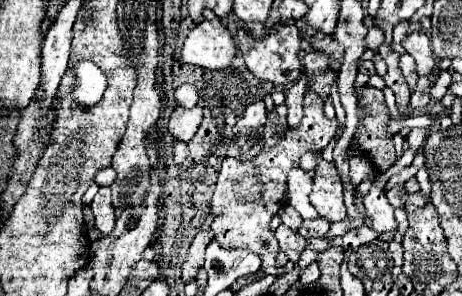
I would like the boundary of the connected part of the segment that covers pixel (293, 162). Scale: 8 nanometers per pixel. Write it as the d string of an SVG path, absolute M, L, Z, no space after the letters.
M307 91L303 99L303 109L305 115L301 119L301 125L295 129L287 129L283 137L277 137L275 125L277 117L275 113L269 115L265 123L265 133L263 133L263 149L259 155L247 159L247 161L237 161L231 157L223 159L223 167L219 171L217 183L215 183L215 193L209 201L209 209L213 215L211 231L213 239L225 247L225 249L245 249L253 251L255 255L261 257L261 271L267 275L281 275L285 273L283 269L275 267L275 257L279 253L279 245L275 235L269 229L269 223L273 215L283 207L285 203L285 191L287 191L287 173L291 167L299 165L299 157L311 149L325 149L327 143L333 139L337 131L337 119L327 119L323 113L323 99Z

